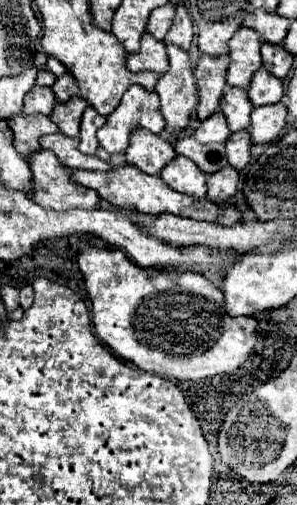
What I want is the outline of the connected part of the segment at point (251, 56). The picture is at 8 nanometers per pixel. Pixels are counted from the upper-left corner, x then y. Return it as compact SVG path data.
M241 27L229 39L229 57L231 57L231 65L227 69L229 87L243 87L243 89L249 87L253 73L261 67L259 47L261 47L259 35L255 31L249 31L247 27Z

